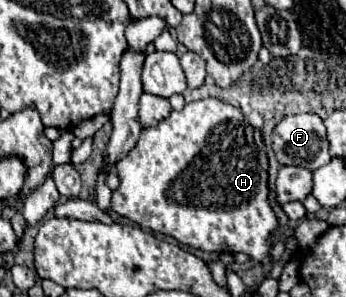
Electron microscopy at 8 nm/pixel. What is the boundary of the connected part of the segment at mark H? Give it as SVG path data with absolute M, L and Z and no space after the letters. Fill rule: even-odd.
M207 97L207 99L199 99L199 101L191 101L185 105L185 109L181 111L171 111L167 119L159 121L159 125L151 127L151 129L143 129L141 131L141 137L137 141L137 145L117 161L115 165L117 169L117 175L119 175L119 187L113 191L113 197L111 197L111 209L117 211L119 215L125 215L129 217L131 221L139 223L141 227L147 227L155 233L163 233L163 235L169 235L173 239L177 239L179 243L183 245L189 245L193 249L201 249L201 251L227 251L227 253L245 253L249 255L253 261L259 261L259 263L269 263L271 261L271 235L273 231L277 229L279 225L279 219L277 215L273 213L271 205L269 205L269 161L267 161L267 151L265 151L265 143L257 141L255 137L255 129L245 121L243 113L229 105L229 103L223 103L215 97Z

